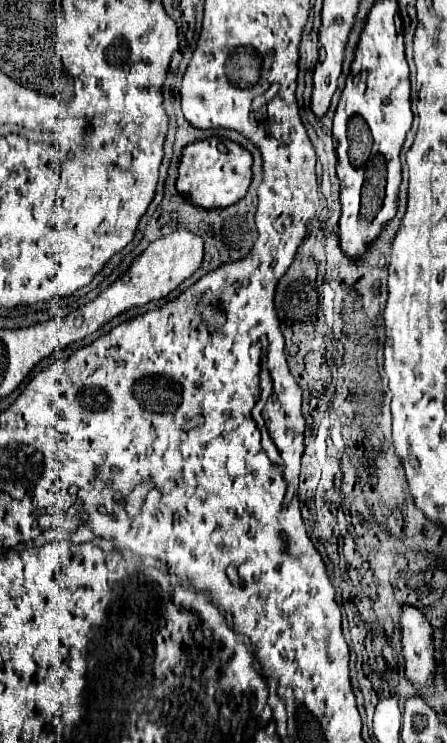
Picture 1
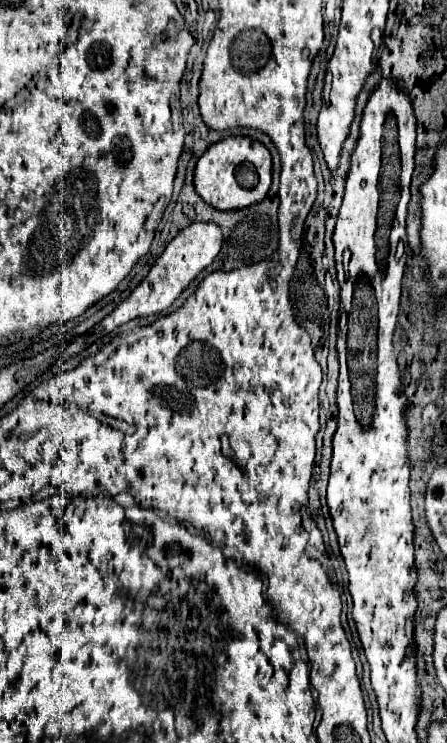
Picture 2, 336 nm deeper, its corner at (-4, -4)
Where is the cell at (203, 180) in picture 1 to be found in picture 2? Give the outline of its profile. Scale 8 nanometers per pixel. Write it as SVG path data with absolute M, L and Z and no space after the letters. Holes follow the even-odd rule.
M232 136L212 144L196 164L196 192L218 210L240 210L266 198L272 184L272 156L268 148L248 136Z

